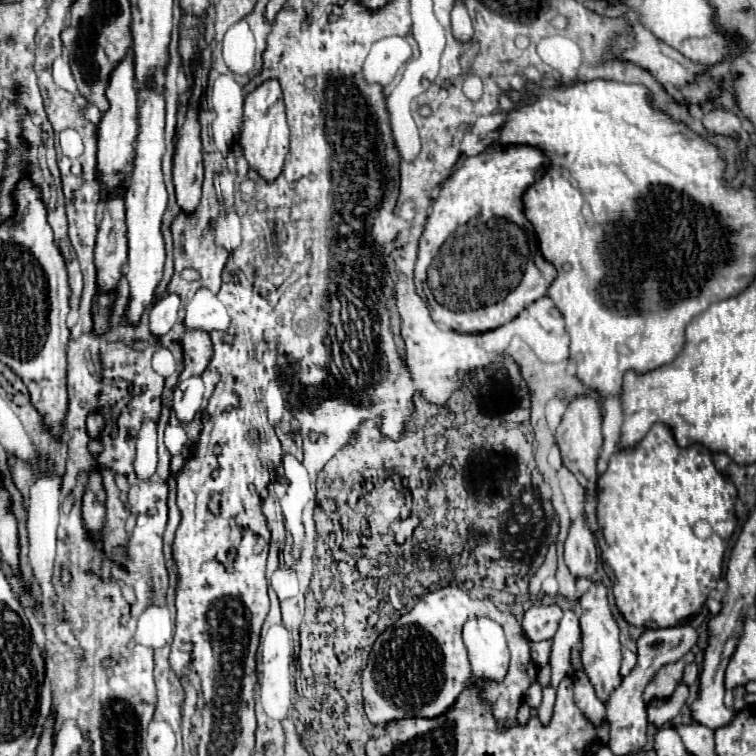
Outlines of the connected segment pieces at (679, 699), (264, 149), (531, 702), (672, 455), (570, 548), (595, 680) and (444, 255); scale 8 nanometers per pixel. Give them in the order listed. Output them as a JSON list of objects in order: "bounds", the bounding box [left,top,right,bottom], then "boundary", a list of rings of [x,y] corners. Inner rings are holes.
[{"bounds":[648,682,688,726],"boundary":[[[678,682],[676,690],[668,698],[654,698],[648,702],[648,720],[654,726],[666,726],[672,722],[672,718],[680,712],[688,698],[688,686],[684,682]]]},{"bounds":[240,80,288,180],"boundary":[[[268,80],[256,92],[252,92],[244,102],[244,128],[240,134],[240,142],[244,146],[244,156],[250,164],[250,168],[258,170],[258,174],[266,180],[274,180],[284,164],[284,158],[288,154],[288,124],[286,124],[286,112],[282,102],[282,90],[278,82]]]},{"bounds":[526,682,542,708],"boundary":[[[534,682],[534,686],[530,686],[528,690],[528,696],[526,696],[526,704],[530,708],[538,708],[542,702],[542,686],[538,682]]]},{"bounds":[596,424,737,628],"boundary":[[[654,424],[648,434],[630,448],[624,448],[622,452],[616,452],[610,456],[608,460],[608,468],[606,472],[598,478],[597,481],[597,506],[596,517],[602,534],[604,534],[604,542],[606,546],[602,546],[602,562],[604,570],[608,574],[608,578],[612,580],[612,592],[616,598],[616,606],[620,610],[620,614],[634,626],[644,626],[644,628],[670,628],[670,626],[678,626],[684,620],[688,620],[690,616],[698,614],[702,610],[704,600],[708,598],[710,590],[716,588],[716,582],[722,574],[722,560],[724,560],[724,550],[728,544],[728,538],[732,536],[734,528],[736,528],[737,517],[735,514],[735,501],[737,491],[729,478],[726,478],[722,472],[716,470],[712,454],[708,454],[710,450],[706,450],[704,446],[690,446],[690,448],[680,448],[672,436],[672,430],[666,424]],[[706,526],[712,528],[710,536],[704,538],[704,530]]]},{"bounds":[564,518,596,578],"boundary":[[[578,518],[570,526],[570,534],[564,544],[564,562],[574,578],[590,578],[596,572],[596,544],[584,518]]]},{"bounds":[580,584,622,704],"boundary":[[[592,584],[592,588],[580,598],[580,628],[582,628],[582,662],[584,672],[590,678],[590,684],[596,690],[596,696],[606,704],[610,694],[622,684],[620,678],[620,660],[622,660],[622,646],[620,646],[620,630],[612,616],[606,588],[602,584]]]},{"bounds":[414,144,558,332],"boundary":[[[492,144],[478,156],[466,158],[442,184],[440,196],[432,204],[432,212],[420,238],[414,272],[416,290],[430,306],[434,322],[462,332],[488,332],[510,322],[528,304],[546,296],[558,272],[548,260],[544,260],[538,248],[536,232],[524,214],[522,196],[536,180],[542,178],[548,166],[550,158],[536,146]]]}]

